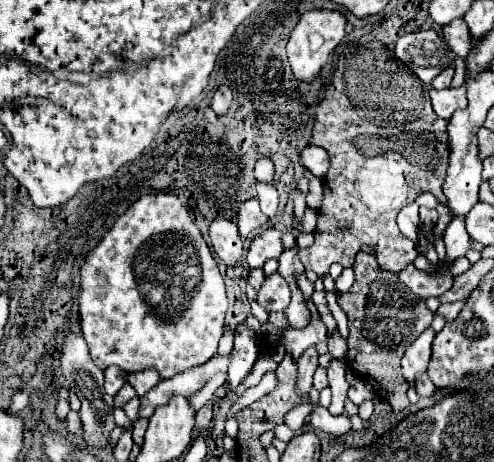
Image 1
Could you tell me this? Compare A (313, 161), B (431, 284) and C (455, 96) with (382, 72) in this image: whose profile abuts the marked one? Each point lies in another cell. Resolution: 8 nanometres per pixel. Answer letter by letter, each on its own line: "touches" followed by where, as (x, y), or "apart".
A: touches (327, 155)
B: touches (404, 267)
C: touches (438, 115)

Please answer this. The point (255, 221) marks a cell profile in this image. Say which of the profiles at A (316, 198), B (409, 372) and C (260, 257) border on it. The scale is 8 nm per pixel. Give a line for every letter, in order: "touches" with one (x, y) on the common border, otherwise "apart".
A: apart
B: apart
C: touches (260, 230)

